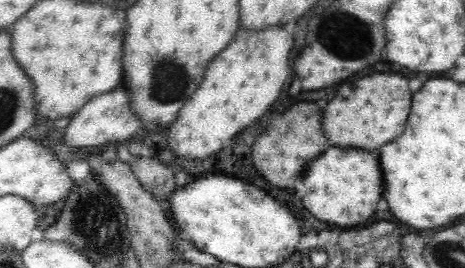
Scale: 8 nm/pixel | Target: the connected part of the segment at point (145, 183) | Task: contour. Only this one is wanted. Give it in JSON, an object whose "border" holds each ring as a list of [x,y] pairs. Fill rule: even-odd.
{"border":[[[147,154],[137,160],[132,159],[129,164],[144,190],[151,193],[160,203],[162,200],[170,200],[170,195],[176,187],[174,171],[170,165],[163,164]]]}

